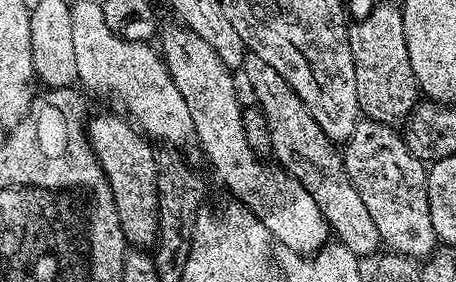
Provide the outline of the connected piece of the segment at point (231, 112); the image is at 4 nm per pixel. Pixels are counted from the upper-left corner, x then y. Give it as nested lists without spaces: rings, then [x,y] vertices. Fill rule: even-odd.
[[[173,22],[168,29],[161,31],[158,36],[159,51],[164,57],[164,64],[168,67],[168,73],[174,78],[174,86],[178,86],[179,93],[185,99],[186,106],[189,107],[190,118],[194,121],[195,139],[199,141],[205,154],[214,168],[219,180],[235,195],[233,196],[239,203],[248,207],[252,213],[270,230],[273,239],[288,252],[298,252],[301,254],[314,254],[321,250],[329,241],[330,229],[325,221],[325,216],[318,209],[318,204],[307,193],[306,188],[284,169],[273,165],[266,165],[250,150],[250,144],[246,142],[245,130],[242,127],[241,114],[243,112],[242,103],[238,100],[236,84],[232,81],[233,73],[210,50],[207,42],[202,42],[198,34],[194,34],[190,29],[184,27],[179,22]]]

